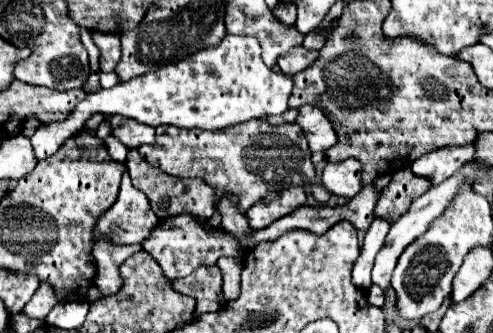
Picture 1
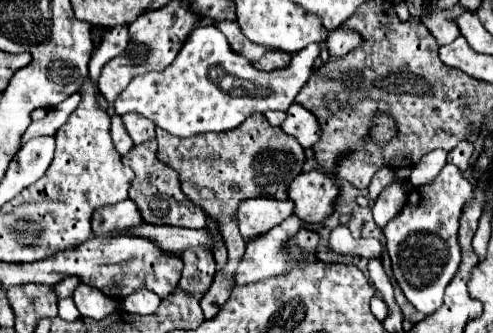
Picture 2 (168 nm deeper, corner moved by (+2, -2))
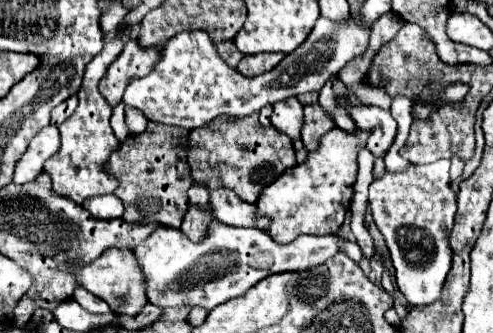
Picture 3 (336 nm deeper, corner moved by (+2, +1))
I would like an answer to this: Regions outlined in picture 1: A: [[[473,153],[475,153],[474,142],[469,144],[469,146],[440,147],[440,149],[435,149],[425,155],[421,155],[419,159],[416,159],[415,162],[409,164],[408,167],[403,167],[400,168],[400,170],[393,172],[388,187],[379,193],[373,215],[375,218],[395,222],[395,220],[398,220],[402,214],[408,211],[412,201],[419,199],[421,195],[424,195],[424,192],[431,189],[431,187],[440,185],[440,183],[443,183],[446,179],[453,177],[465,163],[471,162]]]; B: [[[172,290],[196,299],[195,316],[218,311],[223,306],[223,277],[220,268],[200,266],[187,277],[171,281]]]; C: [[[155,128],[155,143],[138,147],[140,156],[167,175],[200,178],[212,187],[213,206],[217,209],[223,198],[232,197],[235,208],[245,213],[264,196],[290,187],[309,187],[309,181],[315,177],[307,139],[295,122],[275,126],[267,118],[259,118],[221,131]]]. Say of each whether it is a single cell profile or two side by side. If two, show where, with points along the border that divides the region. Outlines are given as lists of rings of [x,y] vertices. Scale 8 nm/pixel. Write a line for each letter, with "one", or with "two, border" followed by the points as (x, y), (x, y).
A: two, border (407, 167), (416, 175), (425, 178), (431, 186)
B: one
C: one

